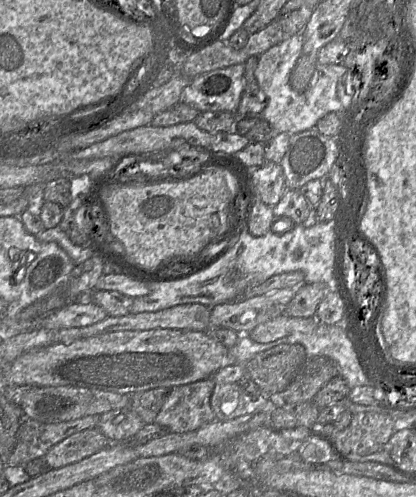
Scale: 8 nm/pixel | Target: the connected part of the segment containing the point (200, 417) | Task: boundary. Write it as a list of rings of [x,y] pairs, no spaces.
[[[211,378],[172,387],[154,423],[168,432],[186,433],[215,420],[210,397],[215,386]]]

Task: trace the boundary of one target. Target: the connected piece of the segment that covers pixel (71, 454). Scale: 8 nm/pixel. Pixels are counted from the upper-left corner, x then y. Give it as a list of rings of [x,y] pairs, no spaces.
[[[97,427],[89,428],[55,444],[43,458],[50,469],[57,469],[79,462],[109,444],[109,439]]]

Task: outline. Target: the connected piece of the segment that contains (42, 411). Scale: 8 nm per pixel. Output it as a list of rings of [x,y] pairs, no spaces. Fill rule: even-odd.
[[[2,385],[1,390],[7,399],[21,407],[24,418],[42,423],[59,423],[89,415],[101,415],[111,410],[128,408],[130,403],[130,395],[96,388]]]

